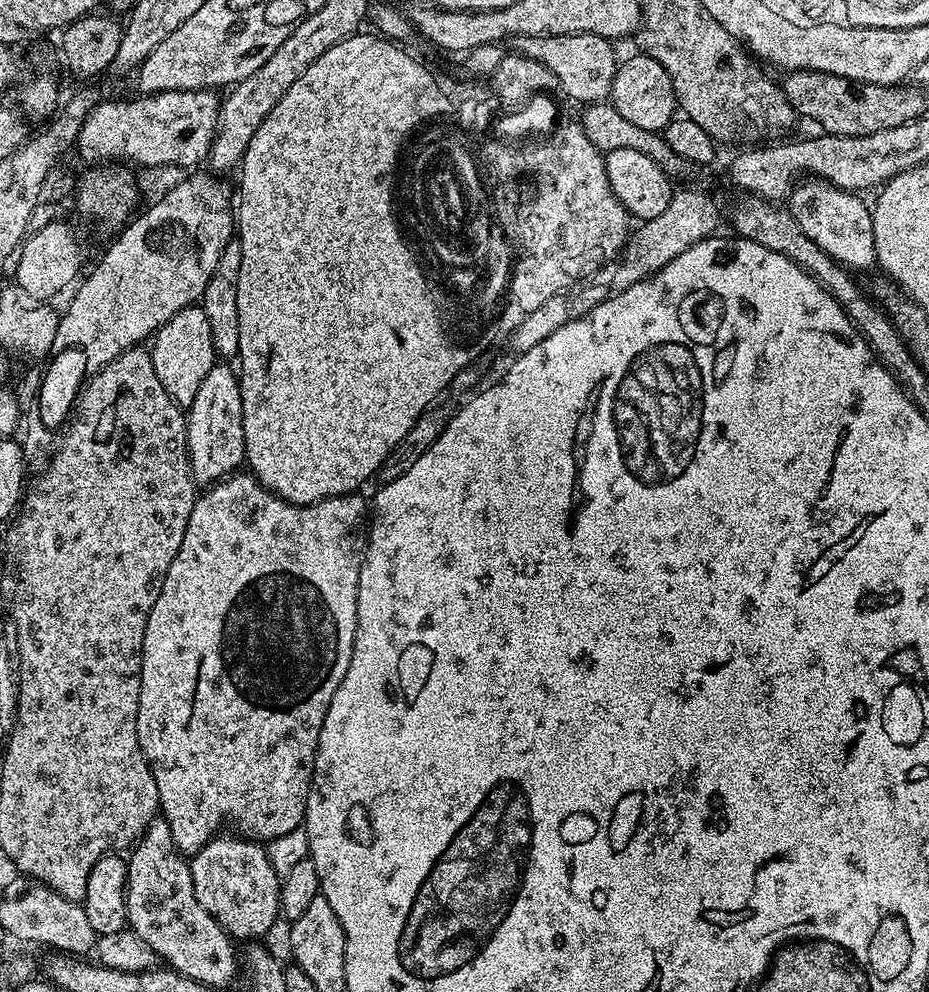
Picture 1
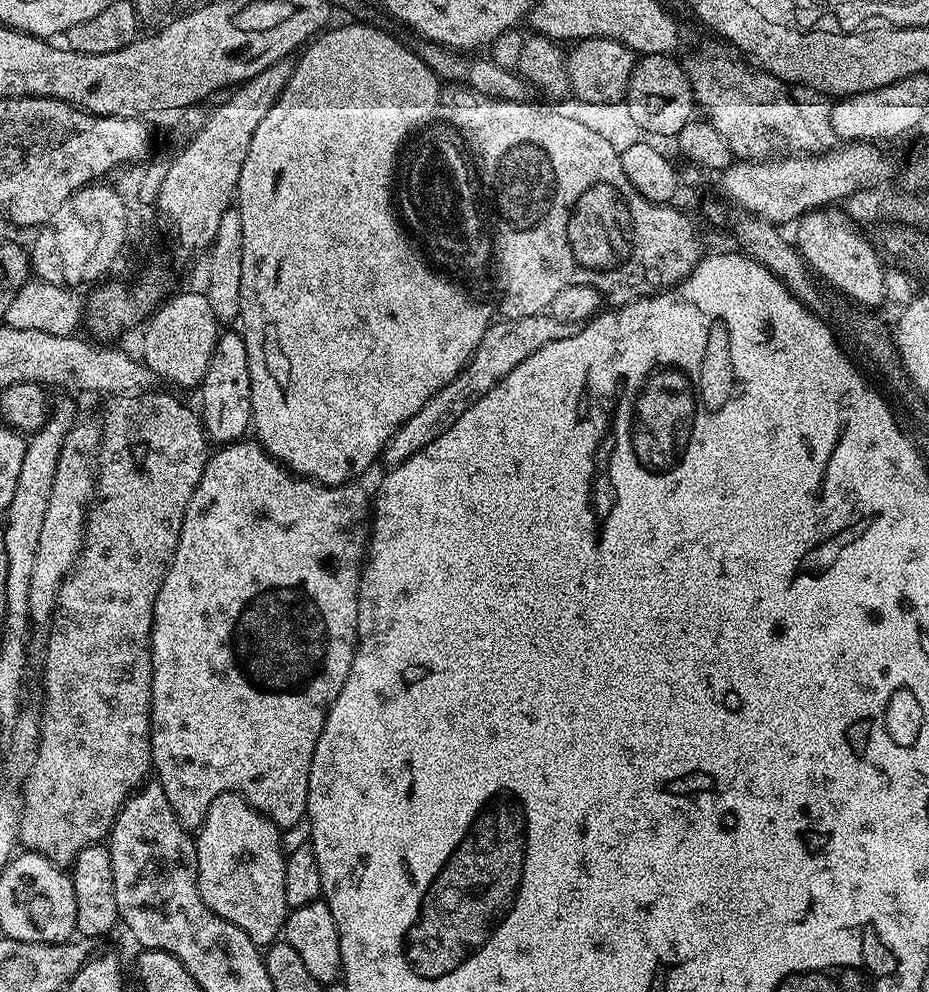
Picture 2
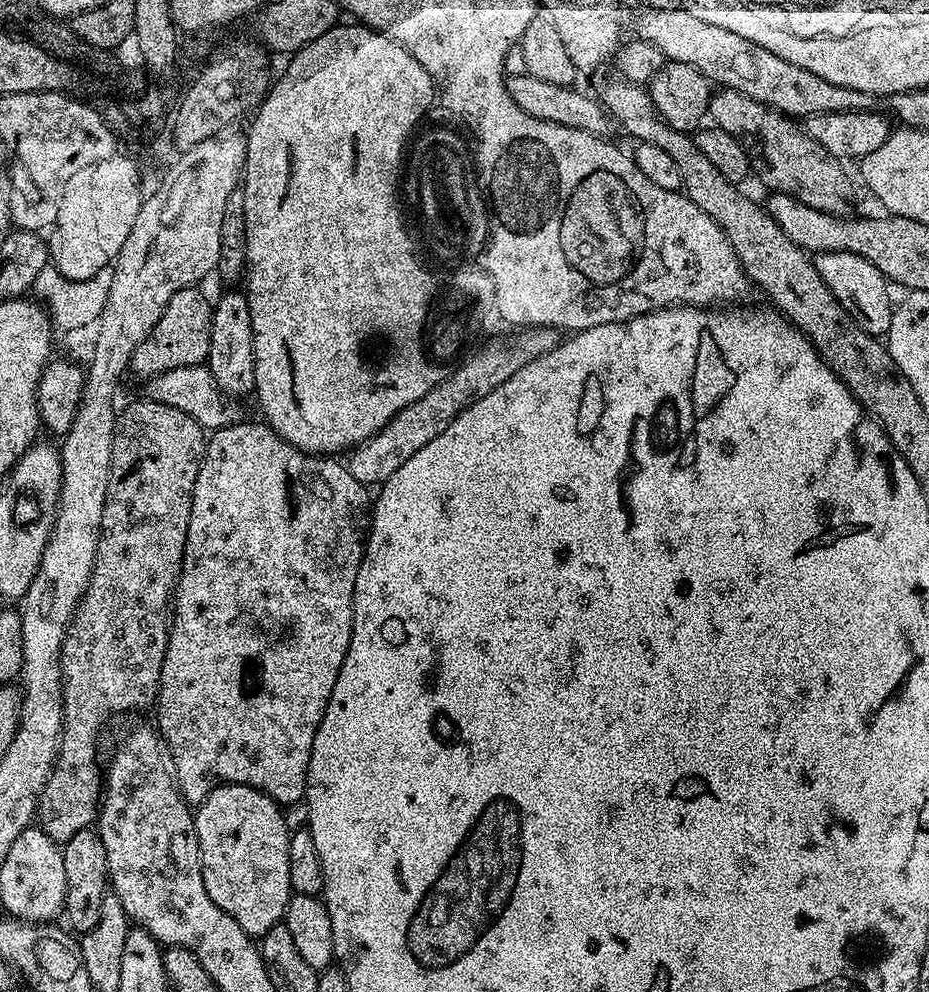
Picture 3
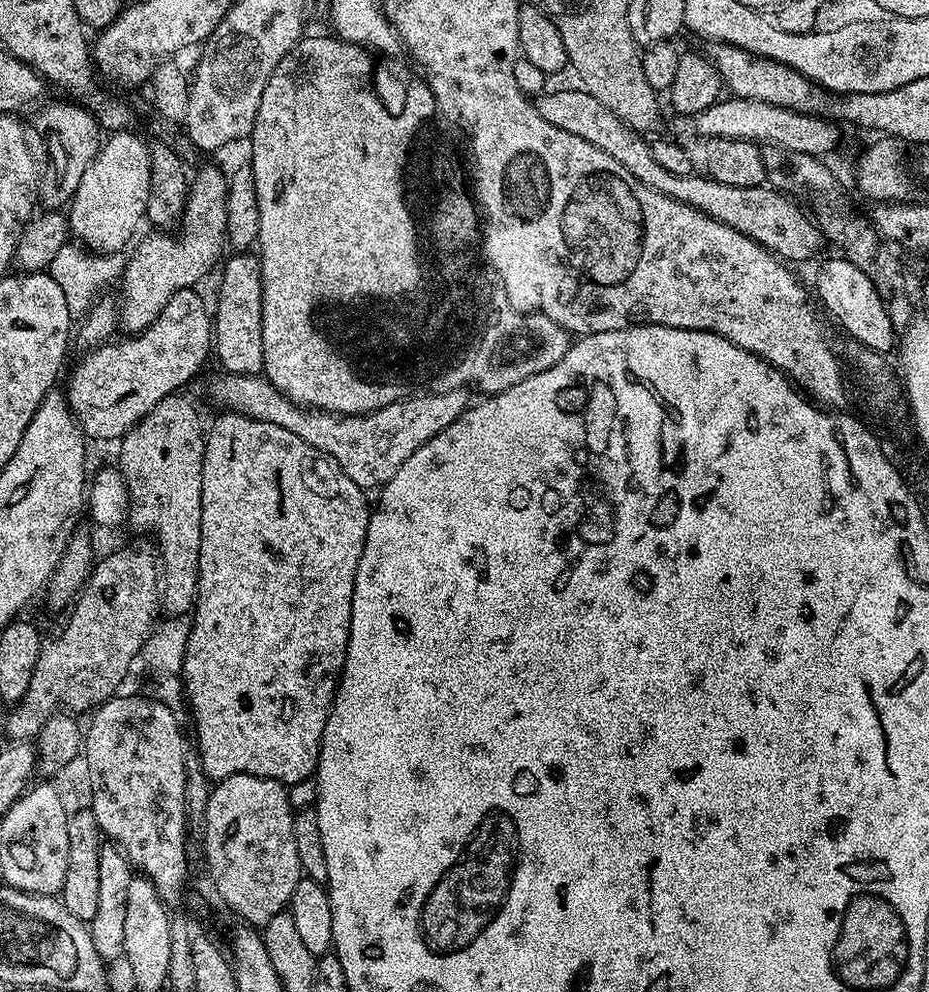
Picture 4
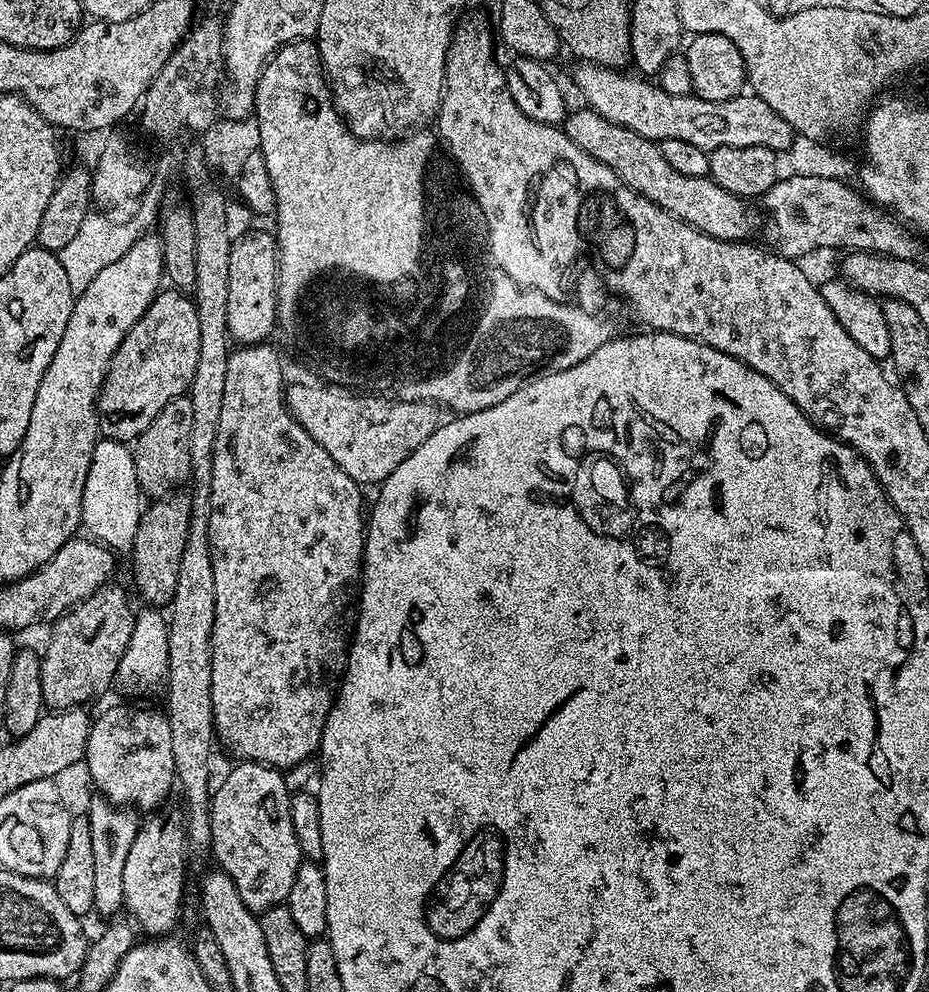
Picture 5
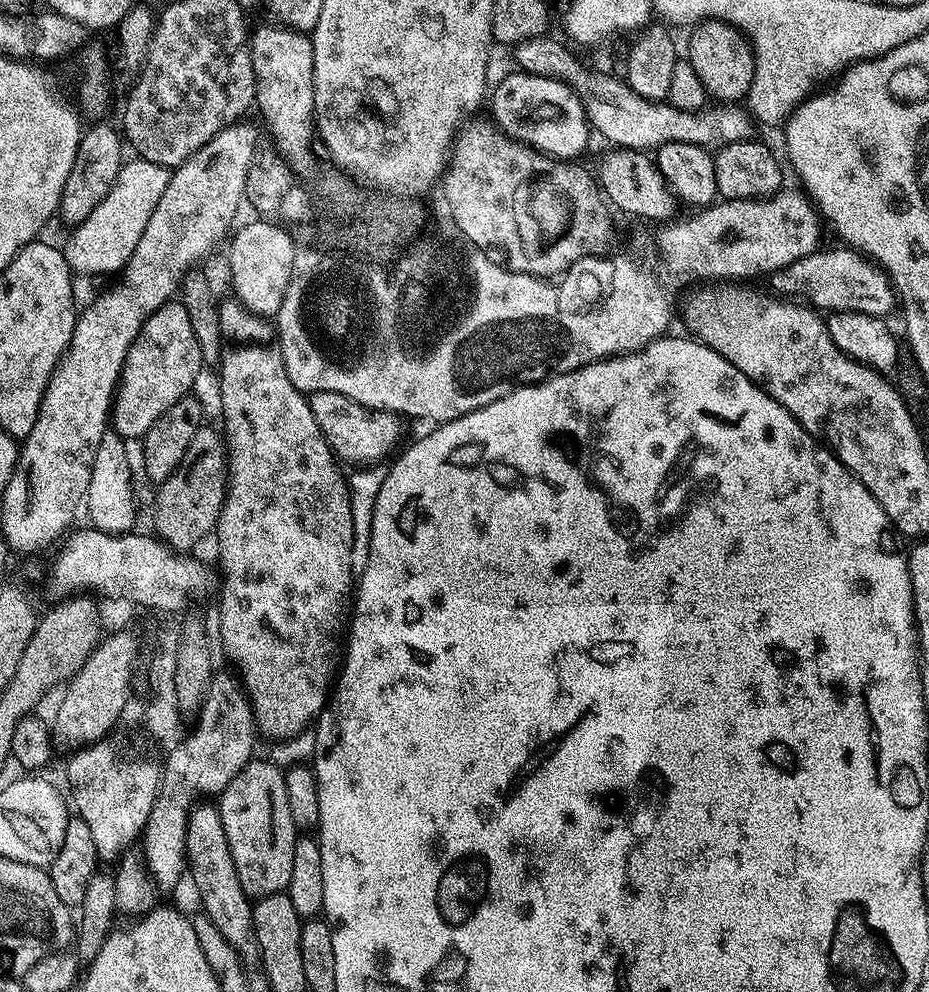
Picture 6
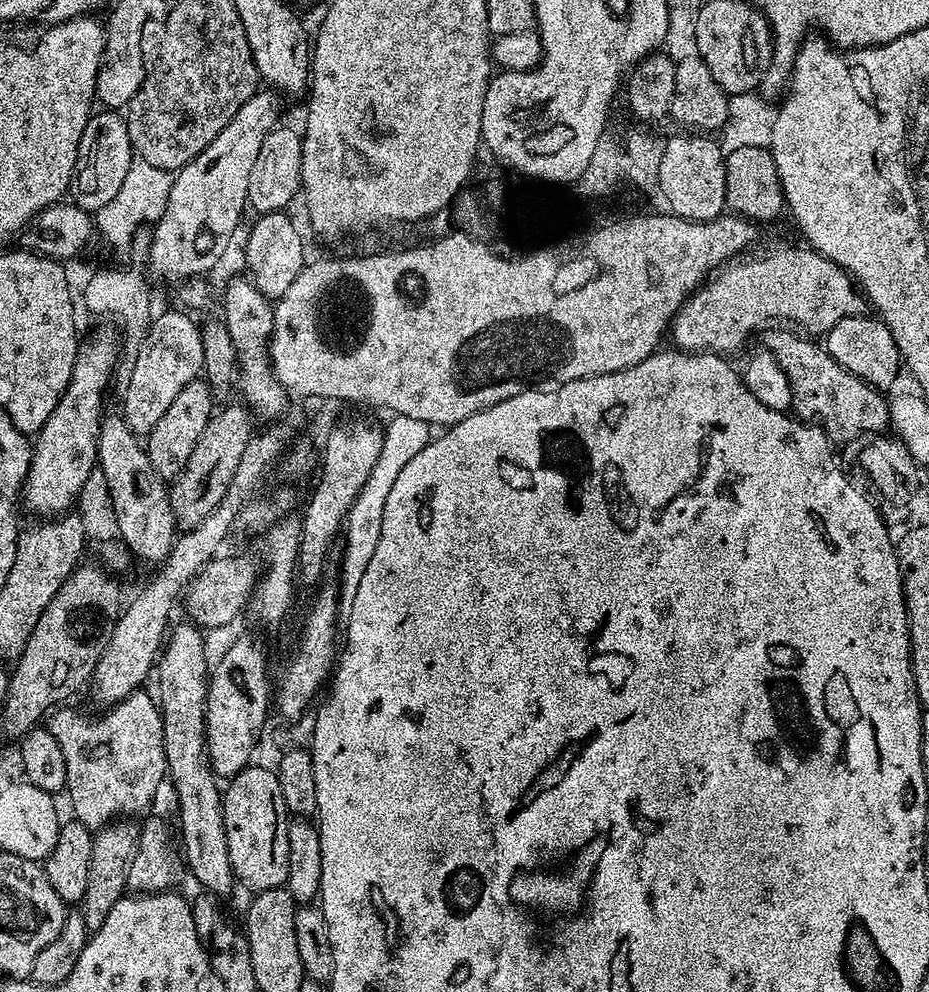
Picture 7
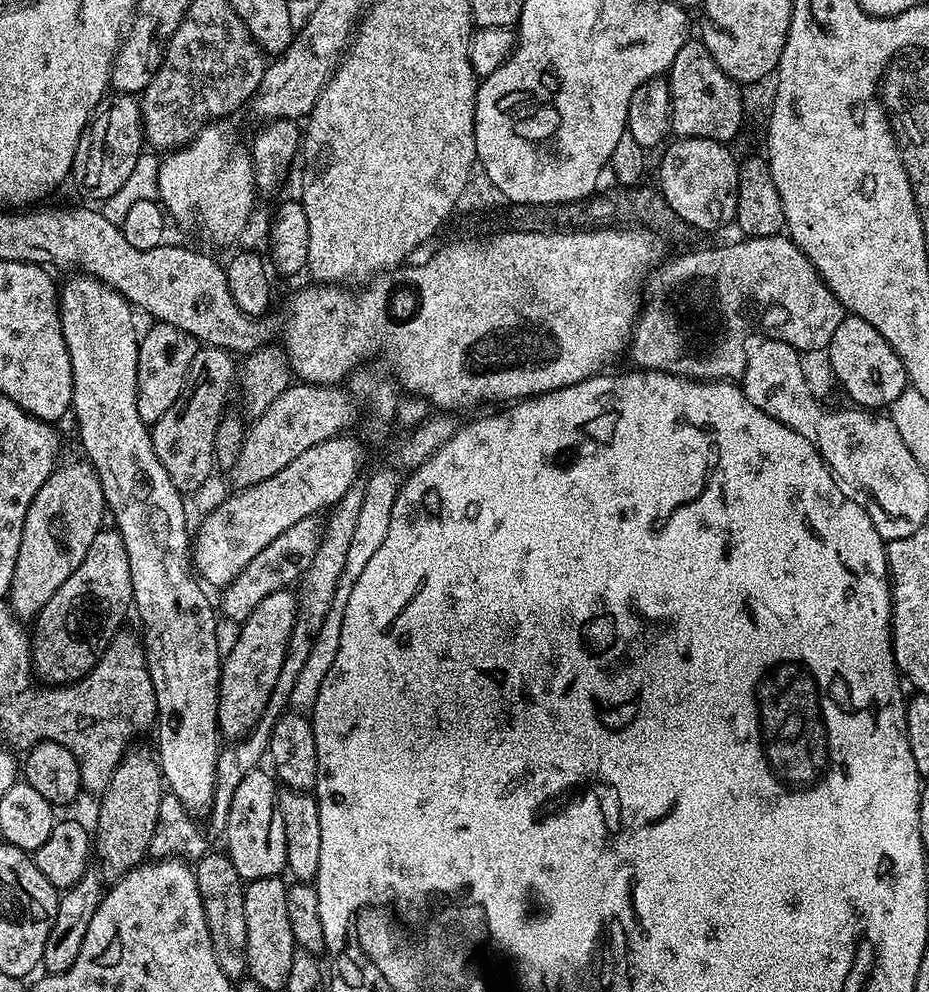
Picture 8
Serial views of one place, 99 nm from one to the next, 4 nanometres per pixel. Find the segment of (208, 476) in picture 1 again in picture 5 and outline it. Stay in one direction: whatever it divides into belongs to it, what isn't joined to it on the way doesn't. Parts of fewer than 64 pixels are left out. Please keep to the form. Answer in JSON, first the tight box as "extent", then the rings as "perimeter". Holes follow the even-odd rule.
{"extent":[226,231,280,345],"perimeter":[[[271,231],[248,232],[245,236],[237,235],[232,241],[230,250],[230,286],[226,301],[226,326],[229,337],[237,345],[263,344],[269,339],[275,328],[278,328],[278,309],[276,307],[276,283],[280,258],[276,247],[276,237]]]}

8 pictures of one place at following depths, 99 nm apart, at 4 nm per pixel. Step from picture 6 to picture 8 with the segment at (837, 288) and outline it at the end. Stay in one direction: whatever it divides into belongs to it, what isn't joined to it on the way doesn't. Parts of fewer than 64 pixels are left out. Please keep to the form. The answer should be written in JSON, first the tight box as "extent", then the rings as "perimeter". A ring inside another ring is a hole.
{"extent":[630,235,844,381],"perimeter":[[[787,235],[758,238],[740,238],[737,244],[724,244],[721,248],[704,248],[701,252],[688,252],[685,256],[665,259],[655,269],[646,288],[640,317],[632,329],[630,357],[637,369],[650,372],[669,372],[687,380],[735,381],[738,376],[738,344],[727,336],[732,324],[749,320],[761,336],[786,342],[801,354],[823,353],[834,330],[844,320],[844,307],[834,298],[818,270],[806,254]]]}

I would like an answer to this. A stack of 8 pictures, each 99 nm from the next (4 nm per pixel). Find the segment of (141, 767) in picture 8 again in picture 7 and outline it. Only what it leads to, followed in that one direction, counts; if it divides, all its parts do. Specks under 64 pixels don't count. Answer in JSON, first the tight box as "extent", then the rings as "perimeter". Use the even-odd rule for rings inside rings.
{"extent":[80,818,140,933],"perimeter":[[[117,818],[104,825],[92,837],[90,850],[90,875],[86,881],[86,893],[80,903],[80,911],[89,933],[97,932],[113,909],[114,902],[125,895],[127,889],[127,868],[130,866],[138,842],[140,824],[128,818]]]}

